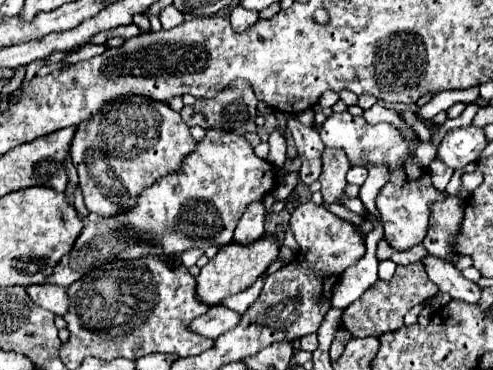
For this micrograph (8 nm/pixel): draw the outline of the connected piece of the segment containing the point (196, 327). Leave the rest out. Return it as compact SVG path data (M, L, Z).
M212 306L204 316L198 316L196 320L192 320L190 330L200 336L216 340L220 334L228 332L238 322L240 322L240 314L236 314L234 310L224 306Z

